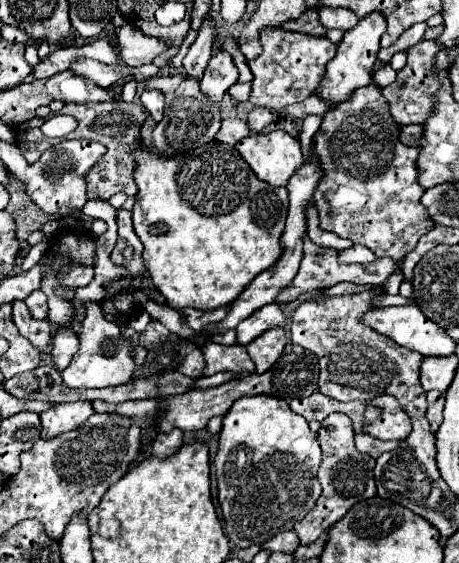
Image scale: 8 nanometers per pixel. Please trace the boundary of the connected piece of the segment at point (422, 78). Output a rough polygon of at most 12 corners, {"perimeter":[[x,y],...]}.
{"perimeter":[[421,40],[405,68],[383,88],[399,126],[423,124],[439,86],[433,54],[441,44]]}

